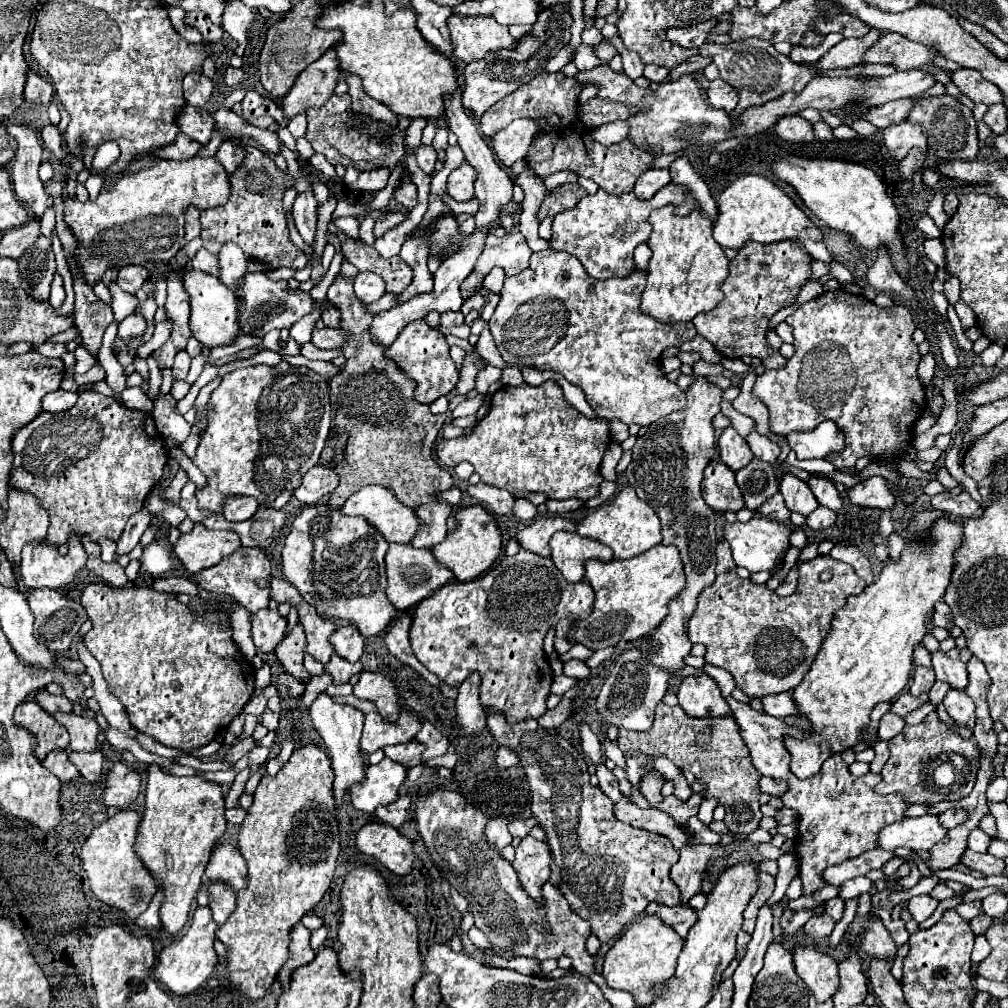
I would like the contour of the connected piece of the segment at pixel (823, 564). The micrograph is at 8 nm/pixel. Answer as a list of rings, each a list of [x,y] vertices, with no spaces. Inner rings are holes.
[[[720,541],[716,545],[716,559],[718,559],[716,581],[698,597],[698,607],[688,621],[688,639],[692,643],[704,645],[706,647],[704,659],[716,667],[726,669],[734,677],[738,689],[742,689],[748,697],[766,697],[794,689],[802,681],[804,673],[808,673],[818,653],[828,633],[834,609],[844,605],[844,601],[850,595],[860,595],[866,587],[866,583],[854,573],[852,567],[832,559],[830,555],[820,555],[812,561],[800,563],[800,567],[806,567],[806,583],[798,583],[798,589],[790,597],[778,597],[766,585],[756,585],[750,579],[740,579],[736,575],[736,563],[726,541]],[[824,569],[832,571],[832,579],[826,583],[820,581],[820,571]]]

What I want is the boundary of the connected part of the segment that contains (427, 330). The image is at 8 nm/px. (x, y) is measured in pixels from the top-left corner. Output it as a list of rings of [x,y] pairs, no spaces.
[[[412,321],[412,325],[406,325],[404,333],[400,333],[400,337],[394,341],[392,347],[388,347],[388,351],[384,351],[384,357],[394,361],[398,369],[402,369],[406,373],[408,379],[412,379],[416,383],[414,387],[414,399],[420,403],[434,403],[438,397],[448,395],[456,383],[458,383],[458,369],[448,353],[448,343],[444,339],[444,335],[436,329],[432,329],[426,321]]]

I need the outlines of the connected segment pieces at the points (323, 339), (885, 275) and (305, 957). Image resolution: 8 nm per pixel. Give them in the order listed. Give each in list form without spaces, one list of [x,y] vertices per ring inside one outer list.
[[[316,329],[312,331],[312,343],[320,349],[340,349],[346,341],[346,333],[340,329]]]
[[[880,245],[878,249],[878,259],[872,265],[872,269],[868,271],[868,283],[878,289],[878,291],[896,291],[906,299],[912,299],[916,293],[898,277],[898,273],[892,267],[892,259],[886,251],[884,245]]]
[[[302,923],[294,925],[292,931],[290,931],[290,947],[288,947],[288,951],[290,951],[288,961],[278,971],[278,981],[282,983],[284,991],[290,985],[292,971],[302,967],[302,965],[308,965],[316,957],[316,951],[310,947],[310,931]]]

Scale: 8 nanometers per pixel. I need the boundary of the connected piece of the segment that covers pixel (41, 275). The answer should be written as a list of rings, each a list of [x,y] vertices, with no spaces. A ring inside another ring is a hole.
[[[39,237],[36,245],[26,249],[18,259],[18,271],[20,271],[20,287],[26,291],[26,295],[32,301],[48,301],[50,283],[56,275],[51,241],[46,237]]]

